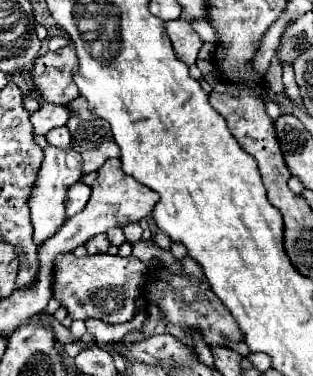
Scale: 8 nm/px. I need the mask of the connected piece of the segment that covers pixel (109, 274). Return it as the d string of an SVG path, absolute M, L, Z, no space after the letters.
M96 254L96 256L60 256L56 260L56 284L54 296L68 310L74 320L98 318L110 324L120 324L132 320L136 314L136 296L142 294L146 280L146 264L136 256L112 256L112 254Z

